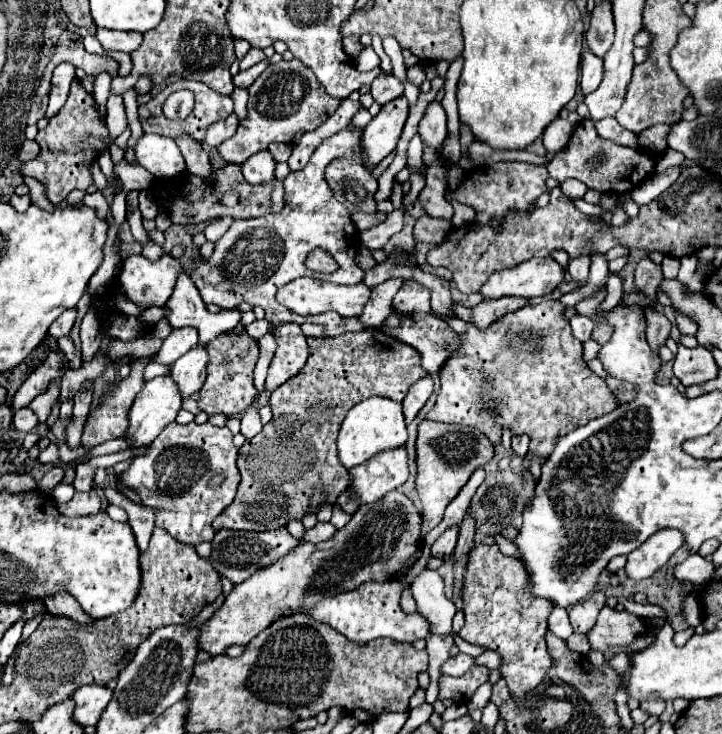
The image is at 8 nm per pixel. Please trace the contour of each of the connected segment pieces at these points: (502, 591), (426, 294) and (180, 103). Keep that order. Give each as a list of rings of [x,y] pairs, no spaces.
[[[478,544],[472,548],[462,598],[466,622],[460,636],[470,644],[494,650],[502,656],[500,674],[506,680],[512,696],[518,700],[518,704],[522,704],[526,694],[542,684],[548,668],[552,666],[544,640],[546,620],[552,612],[550,602],[530,596],[530,582],[524,566],[516,558],[504,556],[496,544]]]
[[[406,280],[398,294],[394,296],[392,306],[400,312],[430,312],[430,290],[414,280]]]
[[[189,90],[173,92],[163,105],[163,113],[170,120],[183,120],[192,112],[194,94]]]

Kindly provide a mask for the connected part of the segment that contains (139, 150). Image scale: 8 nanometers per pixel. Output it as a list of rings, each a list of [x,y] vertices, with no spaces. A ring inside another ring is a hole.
[[[142,134],[136,144],[136,162],[156,178],[178,178],[186,172],[182,154],[172,138]]]

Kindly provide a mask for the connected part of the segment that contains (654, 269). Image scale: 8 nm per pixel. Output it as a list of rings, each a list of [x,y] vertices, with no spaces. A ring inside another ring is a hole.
[[[648,256],[642,258],[634,272],[634,290],[644,292],[656,302],[656,288],[662,282],[662,268],[656,266]]]

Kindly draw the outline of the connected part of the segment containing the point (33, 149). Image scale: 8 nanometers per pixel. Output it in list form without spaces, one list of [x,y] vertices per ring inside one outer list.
[[[26,140],[26,142],[22,144],[22,150],[20,150],[20,154],[18,154],[18,160],[20,160],[20,162],[32,160],[34,156],[38,156],[38,152],[40,152],[40,146],[38,146],[34,140]]]

